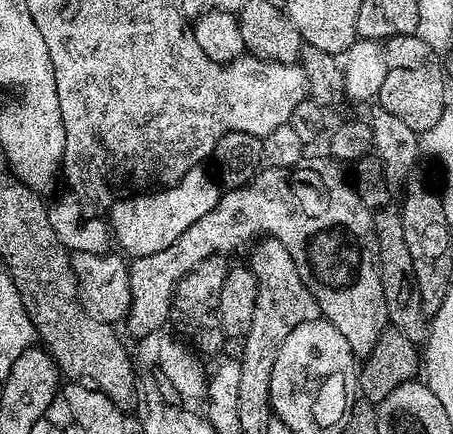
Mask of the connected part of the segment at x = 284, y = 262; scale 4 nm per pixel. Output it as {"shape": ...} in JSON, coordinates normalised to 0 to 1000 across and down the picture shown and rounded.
{"shape":[[[587,548],[563,560],[558,571],[561,583],[552,590],[547,615],[567,650],[565,707],[558,714],[556,744],[534,783],[534,816],[525,823],[532,843],[530,889],[536,899],[587,899],[596,892],[609,816],[629,779],[671,740],[704,735],[706,721],[693,677],[680,668],[653,622],[653,604],[645,604],[645,585],[636,585],[618,555]]]}

